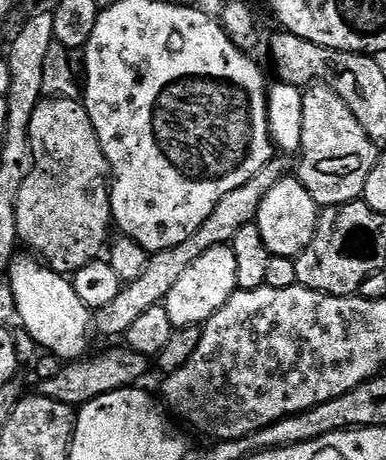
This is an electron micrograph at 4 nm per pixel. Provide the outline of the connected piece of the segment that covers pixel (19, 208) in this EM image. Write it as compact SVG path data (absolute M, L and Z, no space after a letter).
M49 97L43 98L42 102L38 104L38 108L32 113L32 125L30 126L30 144L32 145L32 153L34 154L34 166L30 168L30 172L28 173L28 177L22 184L20 185L20 189L18 190L18 200L16 201L16 225L18 226L18 237L19 240L23 244L27 243L28 246L31 247L33 254L37 256L41 262L45 263L47 267L51 267L54 271L57 271L58 274L64 275L67 277L73 276L74 272L78 271L84 265L88 265L89 263L95 262L99 258L98 255L103 254L104 248L107 246L108 238L106 239L106 234L109 233L110 227L112 231L112 216L110 213L110 192L108 190L108 168L106 166L106 158L104 157L104 153L102 152L102 146L100 145L100 141L96 137L96 129L92 125L92 121L88 117L88 113L86 112L85 106L78 99L52 99Z

